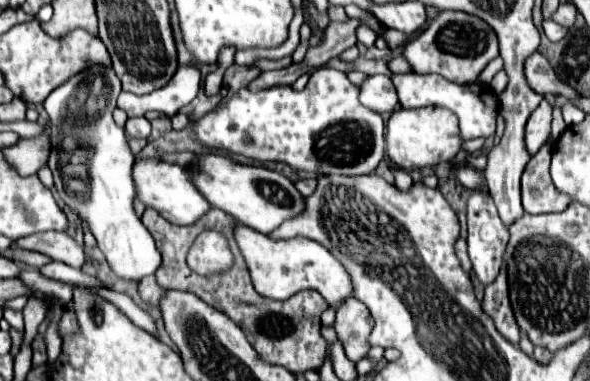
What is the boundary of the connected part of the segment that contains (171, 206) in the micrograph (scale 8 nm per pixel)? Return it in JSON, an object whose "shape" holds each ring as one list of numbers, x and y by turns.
{"shape":[[139,160,133,166,133,178,135,178,137,198,145,202,145,206,153,206,171,224,177,224,177,226,195,224,199,216,205,216,205,212,213,208,193,184,193,172,177,164,169,164,163,160,161,162,159,160]]}

